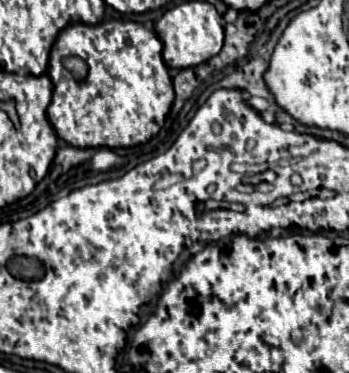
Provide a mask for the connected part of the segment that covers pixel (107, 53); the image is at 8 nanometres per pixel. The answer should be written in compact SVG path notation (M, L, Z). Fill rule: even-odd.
M102 21L98 25L74 23L62 29L50 51L48 71L54 81L52 101L48 105L48 121L56 135L77 148L118 149L146 143L158 134L174 101L172 78L166 63L162 61L162 41L136 21ZM54 57L80 57L88 65L88 75L82 81L64 79L64 69L54 63Z

